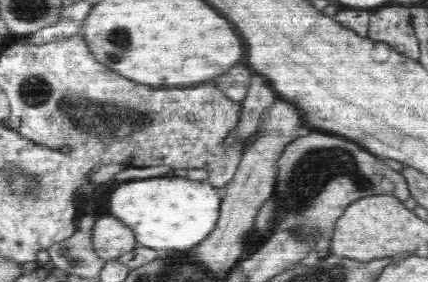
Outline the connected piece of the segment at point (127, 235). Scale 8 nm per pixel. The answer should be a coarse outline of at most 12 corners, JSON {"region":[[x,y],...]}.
{"region":[[109,214],[92,228],[92,250],[106,261],[135,249],[133,231]]}

